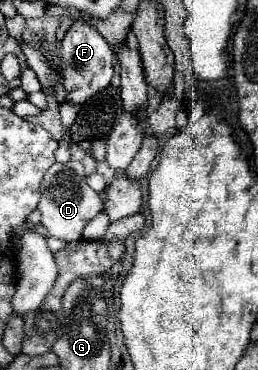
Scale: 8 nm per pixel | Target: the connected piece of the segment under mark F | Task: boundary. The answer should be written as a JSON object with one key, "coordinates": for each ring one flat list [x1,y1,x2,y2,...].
{"coordinates":[[75,22,61,42,59,76,63,88,67,90,65,104,75,104,75,106,83,104,97,92,105,90,113,76,113,58,115,52,109,48,105,38,95,28,91,28,87,22]]}

